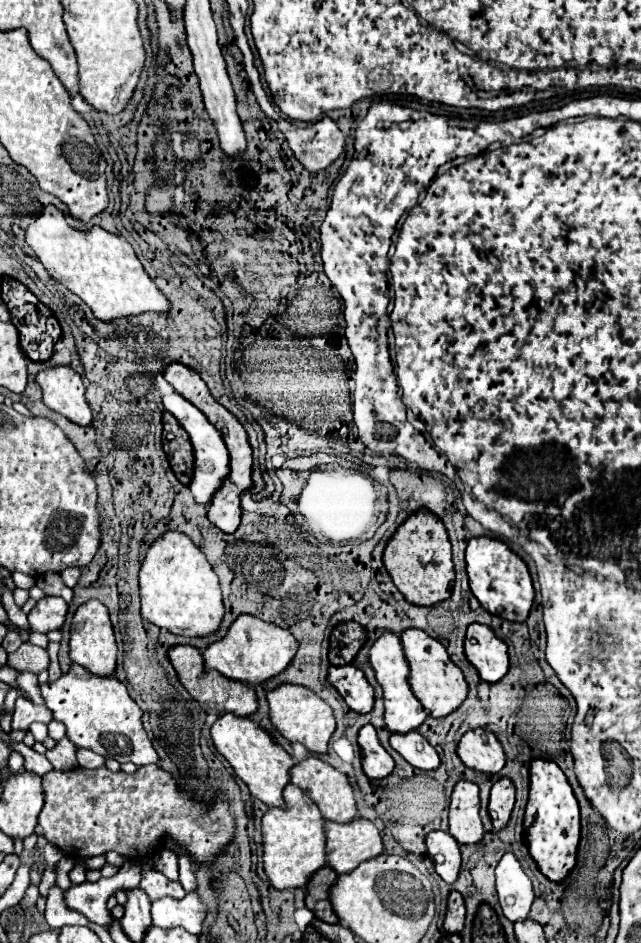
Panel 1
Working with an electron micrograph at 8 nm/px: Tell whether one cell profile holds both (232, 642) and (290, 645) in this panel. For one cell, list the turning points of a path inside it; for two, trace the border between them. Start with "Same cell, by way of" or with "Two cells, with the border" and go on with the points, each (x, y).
Same cell, by way of (232, 643)

